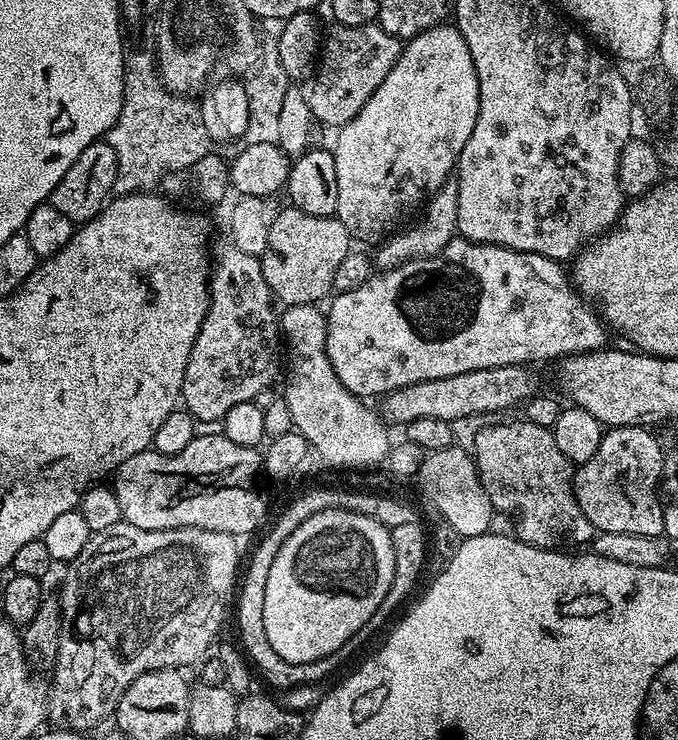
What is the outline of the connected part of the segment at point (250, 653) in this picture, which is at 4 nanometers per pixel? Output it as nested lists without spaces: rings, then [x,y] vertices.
[[[312,486],[305,487],[284,509],[280,512],[280,517],[272,524],[272,529],[260,540],[260,545],[252,552],[252,557],[248,560],[248,569],[243,569],[242,579],[238,584],[238,591],[234,596],[234,608],[236,604],[236,628],[240,631],[239,647],[243,655],[250,661],[251,667],[261,672],[270,683],[276,688],[296,688],[299,684],[316,684],[319,680],[324,680],[340,663],[344,660],[343,651],[330,654],[318,662],[309,664],[295,664],[286,662],[286,658],[281,658],[274,654],[274,646],[270,646],[270,638],[266,638],[266,626],[262,622],[262,606],[264,605],[264,587],[266,578],[270,578],[270,566],[274,566],[274,558],[278,558],[278,550],[306,522],[306,518],[312,516]]]

